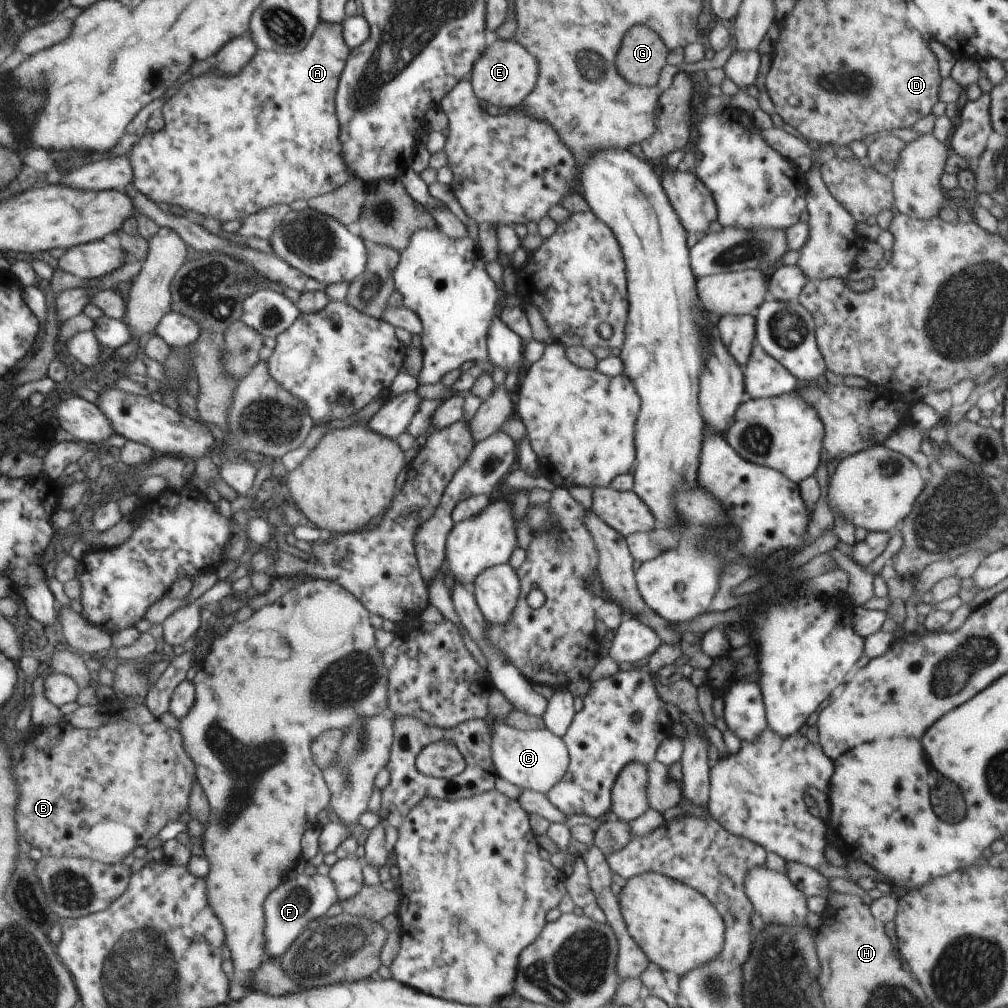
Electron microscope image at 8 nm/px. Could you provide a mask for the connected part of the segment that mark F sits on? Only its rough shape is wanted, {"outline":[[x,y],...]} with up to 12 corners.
{"outline":[[297,874],[264,900],[264,958],[278,959],[338,901],[328,875]]}

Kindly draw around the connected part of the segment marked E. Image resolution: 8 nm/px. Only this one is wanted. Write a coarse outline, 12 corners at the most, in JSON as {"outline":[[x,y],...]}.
{"outline":[[490,39],[469,78],[480,100],[508,110],[534,90],[537,58]]}

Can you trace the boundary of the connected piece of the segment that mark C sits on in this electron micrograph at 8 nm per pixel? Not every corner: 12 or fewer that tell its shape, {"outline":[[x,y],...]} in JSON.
{"outline":[[491,722],[498,777],[546,794],[569,767],[546,728]]}

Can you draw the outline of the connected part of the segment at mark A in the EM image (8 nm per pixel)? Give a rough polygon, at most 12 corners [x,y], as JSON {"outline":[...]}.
{"outline":[[350,51],[186,82],[128,153],[157,205],[221,223],[340,188]]}

